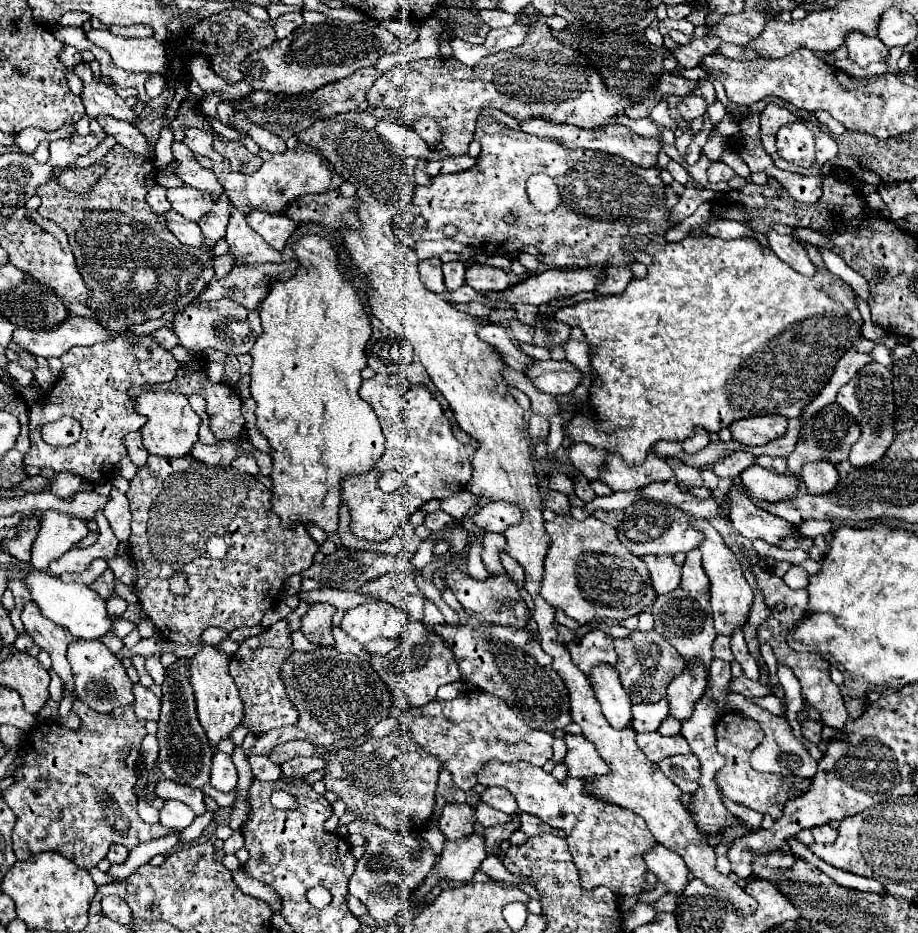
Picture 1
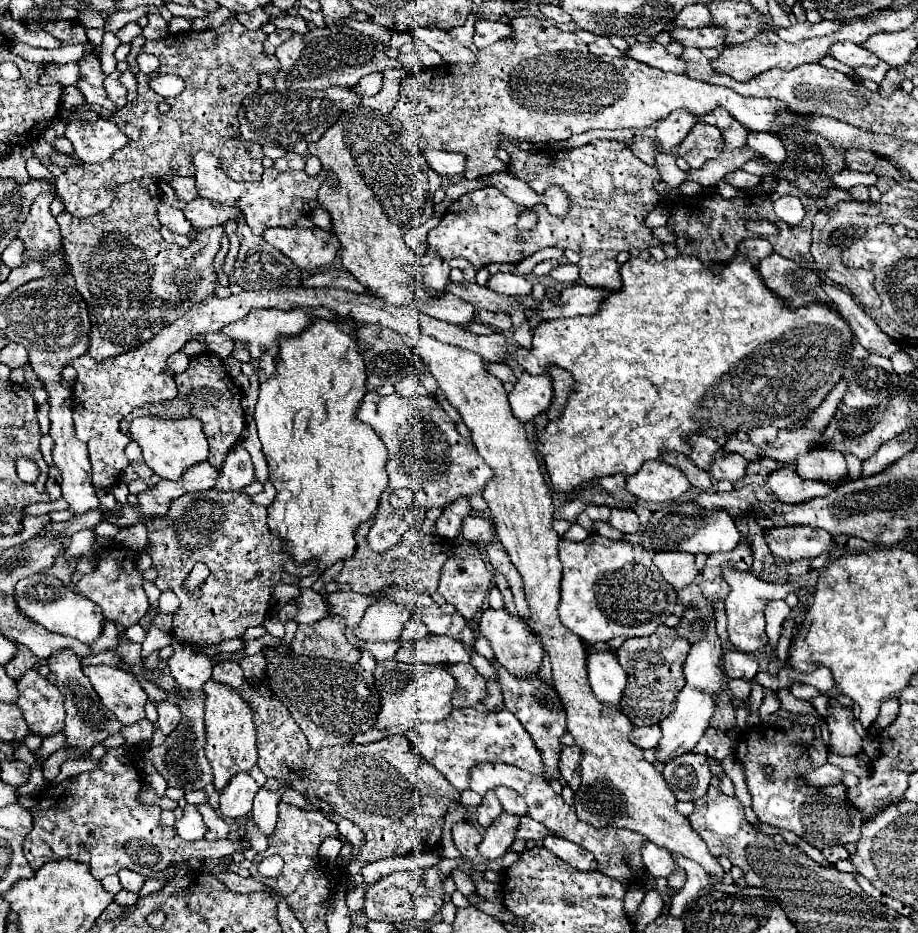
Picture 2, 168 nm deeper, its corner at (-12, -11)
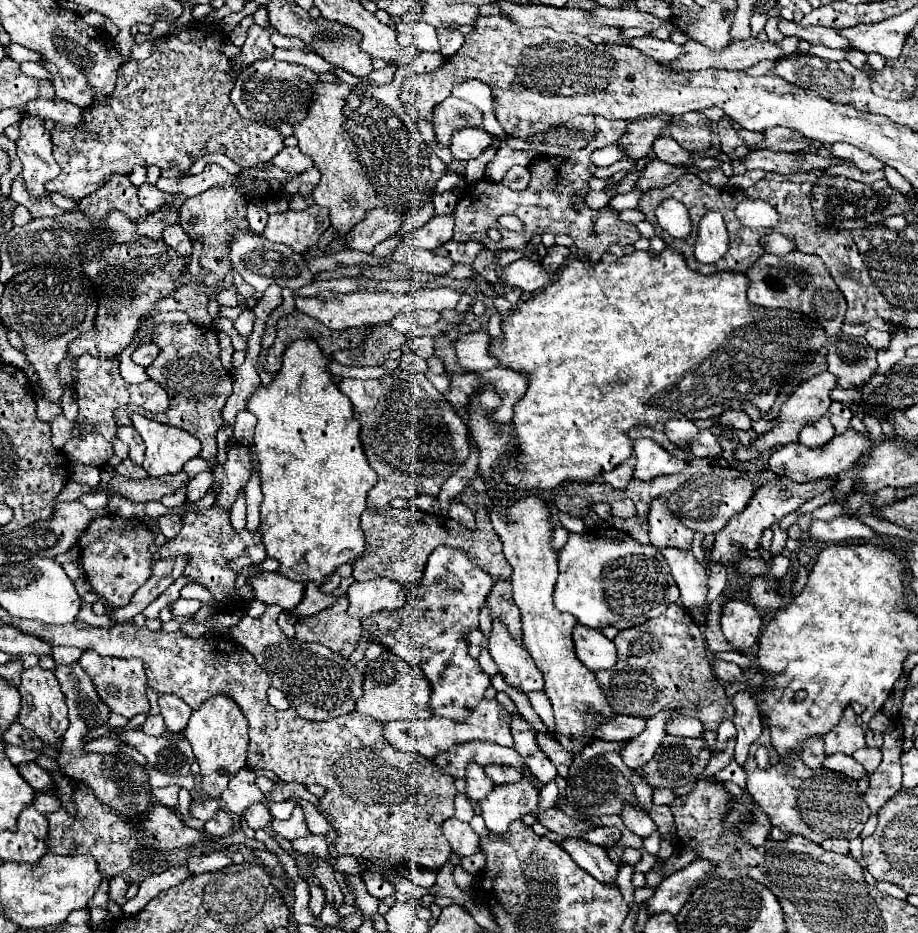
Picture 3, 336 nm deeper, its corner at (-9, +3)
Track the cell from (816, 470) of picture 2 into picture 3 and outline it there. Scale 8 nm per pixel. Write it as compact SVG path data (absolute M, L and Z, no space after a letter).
M821 416L817 422L811 422L801 430L799 444L805 444L807 448L821 448L823 444L829 444L833 436L835 436L835 428L831 426L827 416Z

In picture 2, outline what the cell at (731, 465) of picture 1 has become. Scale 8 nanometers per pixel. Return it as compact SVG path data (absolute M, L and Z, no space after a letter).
M728 452L726 456L718 458L712 462L710 466L710 476L714 476L716 480L730 480L730 482L738 482L746 476L746 460L736 454L736 452Z

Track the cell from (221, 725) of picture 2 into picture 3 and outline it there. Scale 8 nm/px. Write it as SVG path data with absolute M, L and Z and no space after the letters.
M213 696L213 700L205 700L201 708L193 710L189 724L185 728L185 736L191 742L193 754L197 756L197 762L201 766L203 790L209 796L221 796L235 772L247 762L249 724L241 708L237 708L237 704L229 700L229 696Z

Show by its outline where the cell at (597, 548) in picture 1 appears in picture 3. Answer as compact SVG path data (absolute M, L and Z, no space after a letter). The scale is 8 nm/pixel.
M609 528L607 534L569 534L567 544L559 550L559 578L555 584L555 608L561 612L569 612L577 618L579 624L587 628L601 630L605 626L615 626L617 630L633 628L643 624L645 620L661 616L669 604L679 600L677 584L669 572L669 564L665 556L653 548L651 544L641 544L639 540L631 538L629 534Z

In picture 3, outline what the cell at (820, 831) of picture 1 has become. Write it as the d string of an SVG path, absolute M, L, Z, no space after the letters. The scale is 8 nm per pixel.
M839 838L839 840L825 840L821 844L825 850L829 852L839 852L839 854L849 854L849 840Z

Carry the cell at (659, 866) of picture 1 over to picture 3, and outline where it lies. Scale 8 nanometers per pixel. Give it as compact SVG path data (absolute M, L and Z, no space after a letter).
M625 804L623 812L621 812L621 818L623 818L625 826L627 826L633 834L639 834L641 838L651 836L651 834L657 830L655 822L653 822L645 812L641 812L641 810L637 810L637 808L629 806L629 804Z

